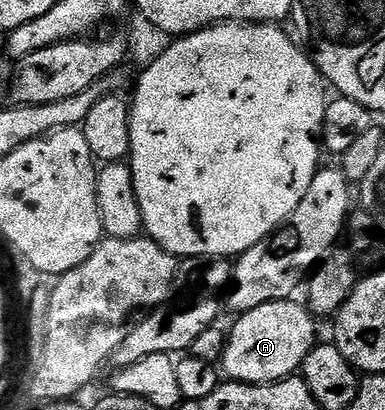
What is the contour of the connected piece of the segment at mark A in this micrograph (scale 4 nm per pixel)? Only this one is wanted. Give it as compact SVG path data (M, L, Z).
M296 299L262 303L262 307L241 313L235 320L232 330L227 330L222 358L223 372L230 381L241 381L247 385L285 381L303 366L306 355L310 355L318 343L317 318L307 304L300 302L299 305Z

